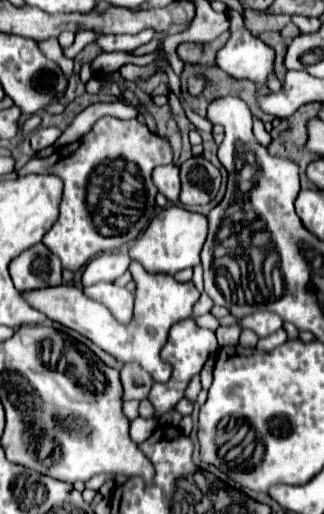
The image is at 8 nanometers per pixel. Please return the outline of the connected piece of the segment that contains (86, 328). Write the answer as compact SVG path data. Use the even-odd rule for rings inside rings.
M138 262L130 264L132 278L136 282L136 308L134 316L128 324L118 322L104 304L88 298L82 290L74 286L56 286L56 288L44 288L44 290L32 290L24 292L22 296L40 312L44 312L50 320L60 322L66 328L76 330L78 334L92 340L96 346L100 346L104 352L120 360L120 364L136 362L142 370L146 370L154 382L168 382L172 378L172 366L166 364L160 358L160 350L168 342L170 328L186 318L192 318L192 308L200 298L200 292L192 282L176 282L172 276L156 276L148 274Z

